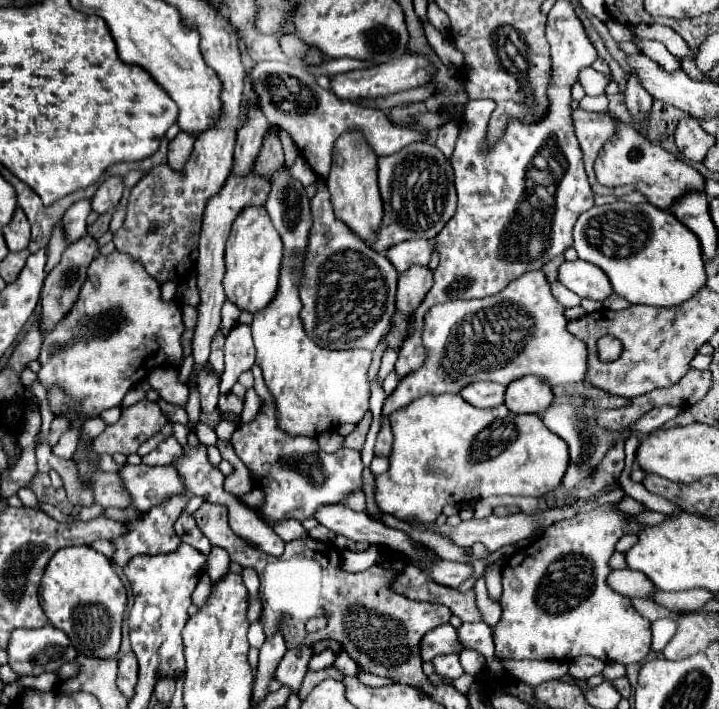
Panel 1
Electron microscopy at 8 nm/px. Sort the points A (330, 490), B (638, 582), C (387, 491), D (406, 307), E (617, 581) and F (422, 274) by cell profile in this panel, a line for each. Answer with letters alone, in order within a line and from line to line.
A
B E
C
D F

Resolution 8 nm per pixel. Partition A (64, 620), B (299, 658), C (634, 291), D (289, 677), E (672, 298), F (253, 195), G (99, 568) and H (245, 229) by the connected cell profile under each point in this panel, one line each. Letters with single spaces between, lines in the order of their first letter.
A G
B D
C E
F
H

